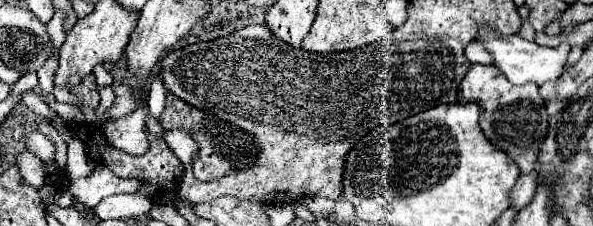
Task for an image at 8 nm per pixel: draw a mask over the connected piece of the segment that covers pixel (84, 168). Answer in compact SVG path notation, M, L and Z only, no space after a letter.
M55 115L55 117L51 119L51 123L57 127L57 131L63 135L63 139L65 139L65 143L67 143L67 175L69 175L71 179L89 177L89 175L93 173L93 169L95 169L95 163L85 157L85 149L81 147L79 139L71 137L71 133L69 133L69 129L65 127L65 123L63 123L61 117Z

